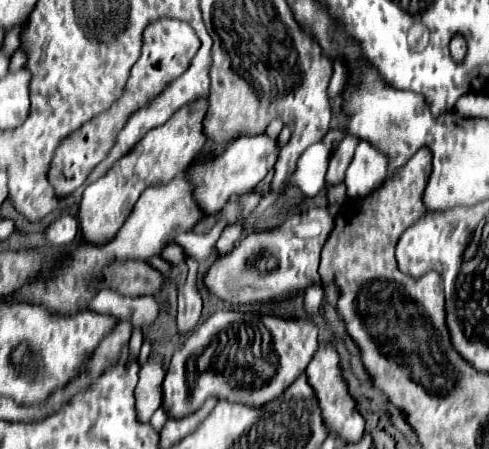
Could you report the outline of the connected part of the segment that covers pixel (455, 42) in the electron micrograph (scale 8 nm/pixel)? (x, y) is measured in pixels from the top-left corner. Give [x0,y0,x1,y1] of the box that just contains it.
[449,34,467,61]

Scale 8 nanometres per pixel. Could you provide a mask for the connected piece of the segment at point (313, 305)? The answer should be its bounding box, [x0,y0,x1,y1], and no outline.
[304,287,323,313]

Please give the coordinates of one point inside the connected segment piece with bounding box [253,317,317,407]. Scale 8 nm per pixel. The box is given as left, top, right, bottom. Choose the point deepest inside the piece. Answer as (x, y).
(295, 342)

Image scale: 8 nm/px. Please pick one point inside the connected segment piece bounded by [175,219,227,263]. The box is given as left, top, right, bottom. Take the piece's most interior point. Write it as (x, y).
(200, 246)

